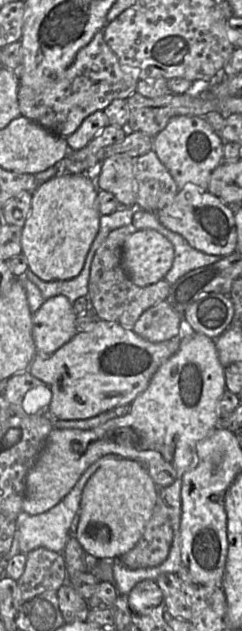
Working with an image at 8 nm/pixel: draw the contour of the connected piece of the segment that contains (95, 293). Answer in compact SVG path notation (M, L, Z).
M129 225L108 234L93 257L89 278L89 295L99 319L116 322L130 330L145 310L166 300L171 287L164 278L155 284L139 287L127 276L122 266L122 247L126 238L136 230Z

